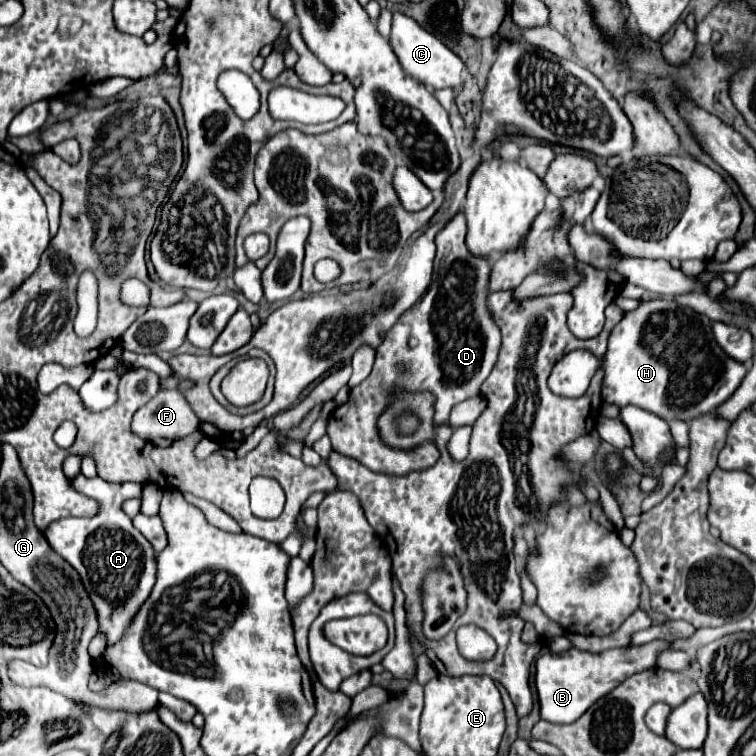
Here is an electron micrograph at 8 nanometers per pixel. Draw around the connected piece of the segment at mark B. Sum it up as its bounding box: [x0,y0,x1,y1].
[535,640,667,724]

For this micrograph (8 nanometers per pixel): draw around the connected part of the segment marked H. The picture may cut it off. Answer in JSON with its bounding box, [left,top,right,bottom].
[601,298,747,420]

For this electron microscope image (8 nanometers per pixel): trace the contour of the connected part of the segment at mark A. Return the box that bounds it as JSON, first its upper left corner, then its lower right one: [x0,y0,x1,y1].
[45,476,155,644]

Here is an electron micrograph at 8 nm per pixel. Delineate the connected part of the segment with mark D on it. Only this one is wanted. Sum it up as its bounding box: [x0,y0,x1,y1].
[327,214,501,476]

